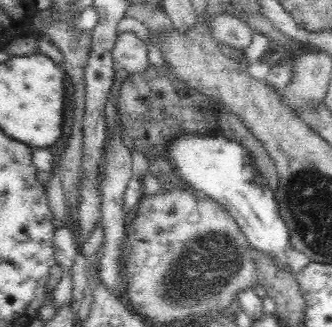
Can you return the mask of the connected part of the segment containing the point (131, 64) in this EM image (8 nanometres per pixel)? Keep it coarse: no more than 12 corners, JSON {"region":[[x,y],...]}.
{"region":[[133,31],[118,34],[112,55],[129,73],[145,72],[147,45]]}

